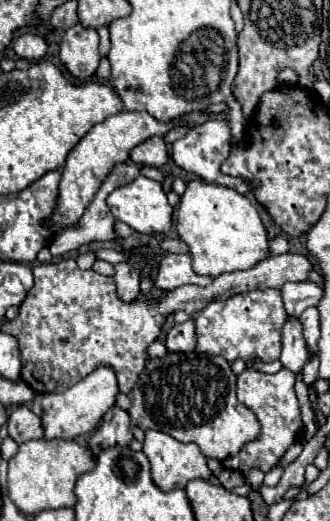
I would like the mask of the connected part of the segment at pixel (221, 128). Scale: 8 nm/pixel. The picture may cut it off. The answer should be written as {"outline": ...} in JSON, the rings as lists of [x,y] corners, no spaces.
{"outline":[[[208,120],[202,126],[190,128],[184,138],[180,138],[172,144],[172,160],[174,160],[176,166],[184,168],[186,172],[192,172],[192,174],[200,176],[206,182],[224,184],[224,186],[236,188],[240,194],[246,194],[246,192],[252,190],[252,186],[246,180],[224,176],[220,172],[220,164],[226,160],[228,152],[230,152],[230,126],[228,126],[228,122],[220,122],[220,120]]]}

